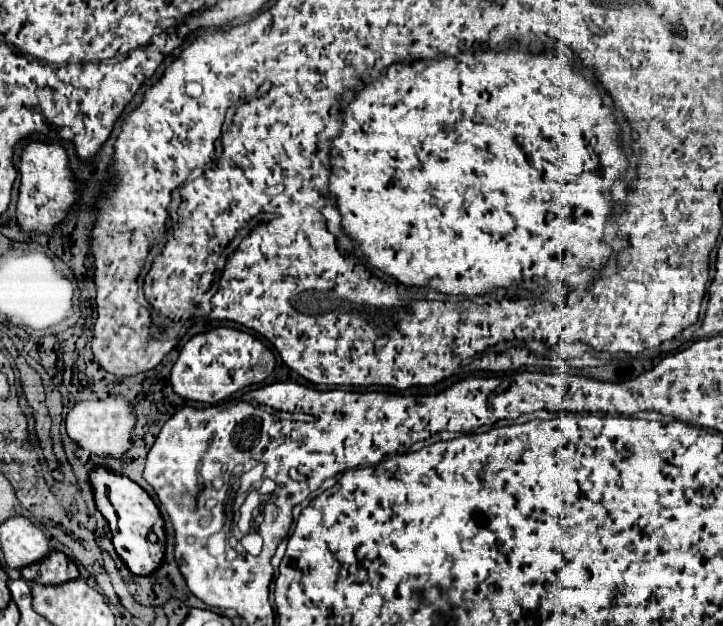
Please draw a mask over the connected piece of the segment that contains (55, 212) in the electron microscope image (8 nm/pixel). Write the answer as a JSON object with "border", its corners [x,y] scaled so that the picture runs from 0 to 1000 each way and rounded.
{"border":[[[46,227],[29,246],[26,278],[26,323],[24,323],[24,355],[35,371],[59,371],[71,374],[71,367],[87,351],[95,329],[101,326],[101,281],[93,265],[93,243],[79,230]]]}

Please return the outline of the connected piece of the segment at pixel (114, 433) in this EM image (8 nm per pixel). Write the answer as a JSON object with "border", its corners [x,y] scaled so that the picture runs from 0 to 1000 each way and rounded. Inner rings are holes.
{"border":[[[148,636],[137,642],[112,642],[90,668],[93,693],[98,703],[112,709],[126,725],[142,725],[156,732],[170,732],[173,719],[181,712],[187,658],[173,636]]]}

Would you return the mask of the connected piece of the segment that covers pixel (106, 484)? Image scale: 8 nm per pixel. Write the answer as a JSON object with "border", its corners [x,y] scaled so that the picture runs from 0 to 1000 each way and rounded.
{"border":[[[134,744],[123,751],[123,773],[129,780],[134,815],[151,834],[156,853],[156,872],[165,891],[176,901],[176,907],[181,907],[181,914],[209,917],[223,901],[228,879],[225,827],[209,792],[176,760],[162,757],[145,744]]]}

